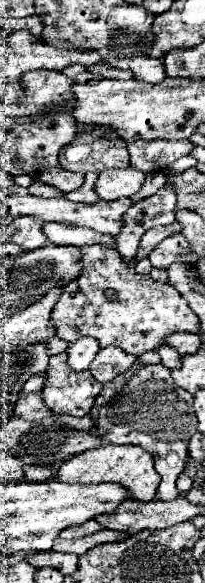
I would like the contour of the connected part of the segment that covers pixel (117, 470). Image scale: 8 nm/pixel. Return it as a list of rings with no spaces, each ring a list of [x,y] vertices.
[[[106,444],[94,450],[86,450],[82,454],[72,456],[58,470],[60,482],[80,482],[80,484],[98,484],[98,482],[116,482],[128,490],[128,496],[138,502],[150,502],[156,496],[156,488],[160,484],[160,476],[154,470],[154,458],[132,444]]]

